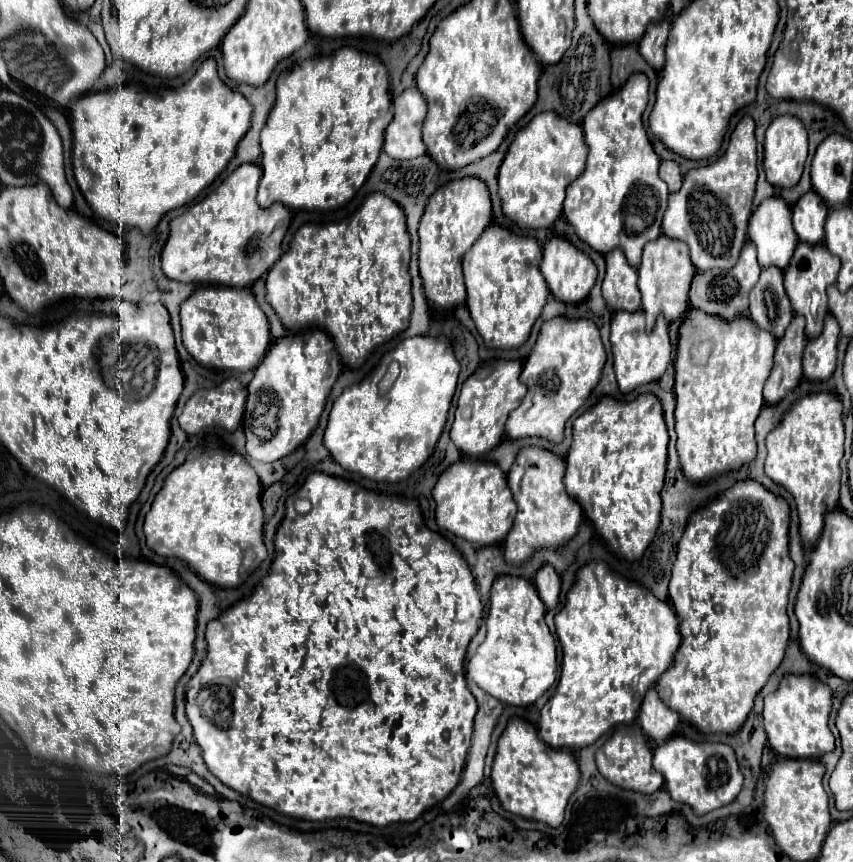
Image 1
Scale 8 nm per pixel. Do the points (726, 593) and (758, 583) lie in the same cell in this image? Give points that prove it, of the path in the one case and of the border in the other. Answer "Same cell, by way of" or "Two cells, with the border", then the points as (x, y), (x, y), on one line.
Same cell, by way of (739, 582)

